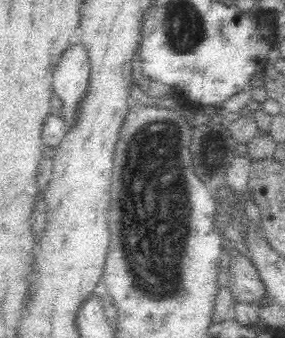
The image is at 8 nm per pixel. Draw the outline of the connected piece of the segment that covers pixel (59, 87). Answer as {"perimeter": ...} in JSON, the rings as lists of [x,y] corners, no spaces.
{"perimeter":[[[80,44],[65,52],[53,75],[53,92],[61,99],[61,108],[55,112],[61,117],[65,132],[80,123],[82,100],[90,87],[92,64],[86,49]]]}

